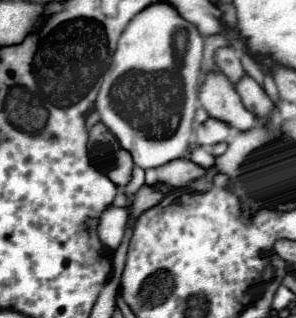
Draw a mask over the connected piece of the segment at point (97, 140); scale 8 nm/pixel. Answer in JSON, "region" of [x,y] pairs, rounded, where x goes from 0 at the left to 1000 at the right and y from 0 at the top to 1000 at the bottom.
{"region":[[[345,384],[304,403],[297,478],[304,478],[311,522],[331,541],[358,547],[392,585],[419,591],[439,572],[446,528],[453,528],[446,491],[392,447],[385,421]]]}

